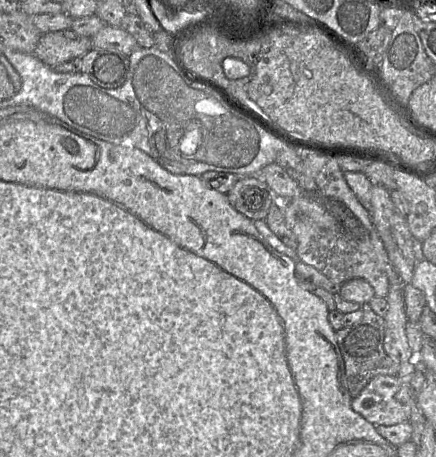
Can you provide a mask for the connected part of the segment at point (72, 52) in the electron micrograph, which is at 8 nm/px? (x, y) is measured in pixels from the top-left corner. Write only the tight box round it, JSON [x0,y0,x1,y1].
[34,29,92,67]

